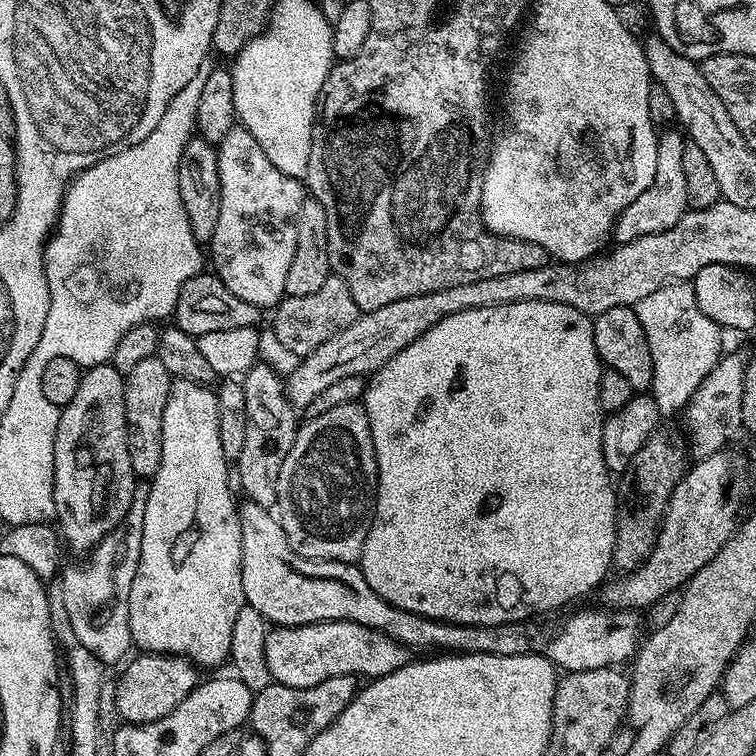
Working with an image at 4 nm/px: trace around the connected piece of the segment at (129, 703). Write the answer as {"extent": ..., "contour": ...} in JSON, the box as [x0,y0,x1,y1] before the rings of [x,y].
{"extent":[114,652,198,724],"contour":[[[163,652],[133,655],[120,669],[114,687],[116,709],[125,724],[149,724],[158,722],[158,718],[166,718],[166,714],[170,714],[178,702],[185,700],[198,683],[197,665],[182,656],[166,656]]]}

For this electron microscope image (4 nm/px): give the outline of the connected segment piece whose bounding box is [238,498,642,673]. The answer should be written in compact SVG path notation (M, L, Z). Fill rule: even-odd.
M251 498L245 499L238 508L240 514L240 529L242 530L242 590L244 591L244 603L258 610L258 613L269 625L279 626L281 628L293 628L294 626L302 626L303 624L317 624L318 622L326 622L327 620L349 620L350 622L358 622L367 628L377 628L380 632L384 632L391 640L396 640L404 645L409 650L415 648L440 648L436 650L447 650L452 654L490 654L491 656L527 656L529 654L544 655L547 660L551 660L556 665L557 669L563 670L565 673L581 672L582 670L598 670L599 668L611 668L613 666L624 666L635 657L638 651L638 645L641 643L642 635L640 636L640 620L635 611L632 610L603 610L604 612L576 612L573 616L568 616L560 624L560 629L549 638L544 644L544 632L539 628L539 623L536 622L521 622L519 624L503 624L502 626L466 626L465 624L451 624L450 622L442 622L441 620L431 620L425 616L419 616L413 612L402 610L393 604L387 604L382 597L374 594L374 590L370 590L370 582L366 582L366 578L361 574L359 567L355 563L343 564L337 560L307 560L306 557L300 556L290 546L290 542L286 538L286 534L282 530L279 519L265 505L254 502Z

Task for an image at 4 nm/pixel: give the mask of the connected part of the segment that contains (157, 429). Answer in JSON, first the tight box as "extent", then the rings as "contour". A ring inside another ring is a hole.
{"extent":[124,356,173,478],"contour":[[[157,356],[142,358],[124,378],[124,405],[128,419],[128,453],[130,466],[137,478],[155,476],[162,462],[162,414],[166,414],[166,398],[170,398],[173,376]]]}

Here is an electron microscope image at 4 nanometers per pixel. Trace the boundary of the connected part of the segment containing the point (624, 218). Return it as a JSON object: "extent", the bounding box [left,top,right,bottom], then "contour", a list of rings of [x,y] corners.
{"extent":[614,131,689,244],"contour":[[[683,131],[659,133],[656,141],[656,165],[654,166],[654,182],[626,210],[616,221],[614,240],[616,244],[634,242],[634,238],[646,238],[646,234],[658,234],[662,230],[670,230],[689,211],[686,198],[686,177],[682,170],[682,150],[686,143]]]}

